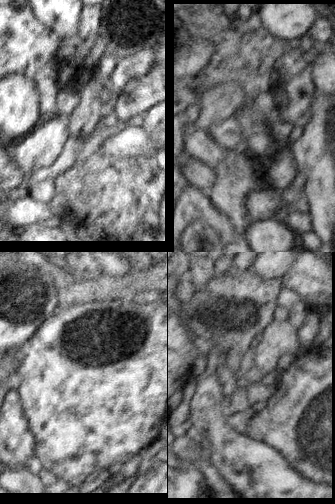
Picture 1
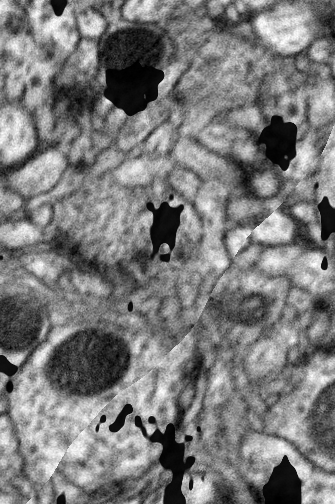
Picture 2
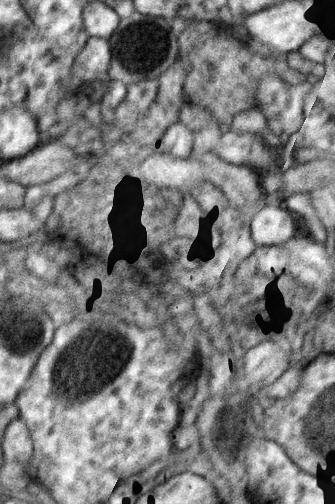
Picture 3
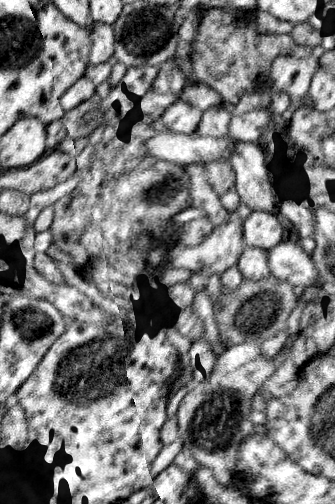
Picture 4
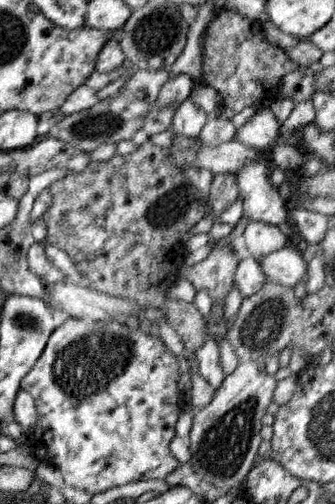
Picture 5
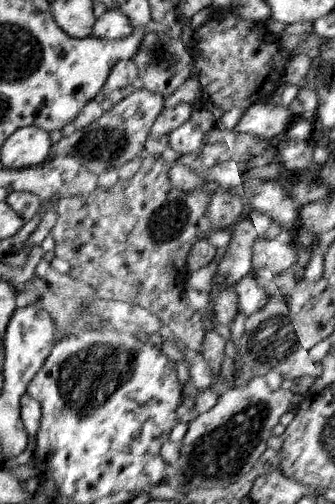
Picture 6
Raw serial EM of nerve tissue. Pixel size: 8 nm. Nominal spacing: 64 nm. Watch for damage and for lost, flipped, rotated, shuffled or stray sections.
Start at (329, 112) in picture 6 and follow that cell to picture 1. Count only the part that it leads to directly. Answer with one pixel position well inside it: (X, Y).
(328, 72)

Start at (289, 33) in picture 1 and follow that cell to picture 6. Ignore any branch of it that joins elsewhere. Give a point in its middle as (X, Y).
(302, 0)

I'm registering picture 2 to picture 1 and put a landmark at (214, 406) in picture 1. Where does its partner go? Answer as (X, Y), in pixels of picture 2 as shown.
(227, 403)

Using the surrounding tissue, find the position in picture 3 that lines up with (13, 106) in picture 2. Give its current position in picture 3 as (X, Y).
(16, 105)

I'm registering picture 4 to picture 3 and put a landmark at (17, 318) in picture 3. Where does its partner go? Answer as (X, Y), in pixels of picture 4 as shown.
(27, 309)

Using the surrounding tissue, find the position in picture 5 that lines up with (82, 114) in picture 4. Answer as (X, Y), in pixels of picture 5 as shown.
(85, 120)

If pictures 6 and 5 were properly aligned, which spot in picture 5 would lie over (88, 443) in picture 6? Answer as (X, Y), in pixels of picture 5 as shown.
(88, 433)

